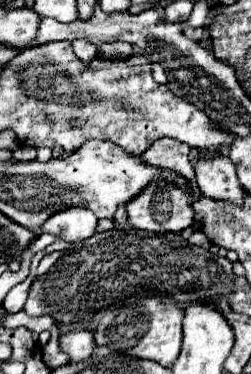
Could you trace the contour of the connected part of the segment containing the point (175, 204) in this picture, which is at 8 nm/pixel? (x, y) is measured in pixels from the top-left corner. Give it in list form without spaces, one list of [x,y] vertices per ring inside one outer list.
[[[154,181],[134,201],[126,205],[128,223],[142,231],[174,231],[180,233],[192,225],[194,213],[186,193],[176,185]]]

